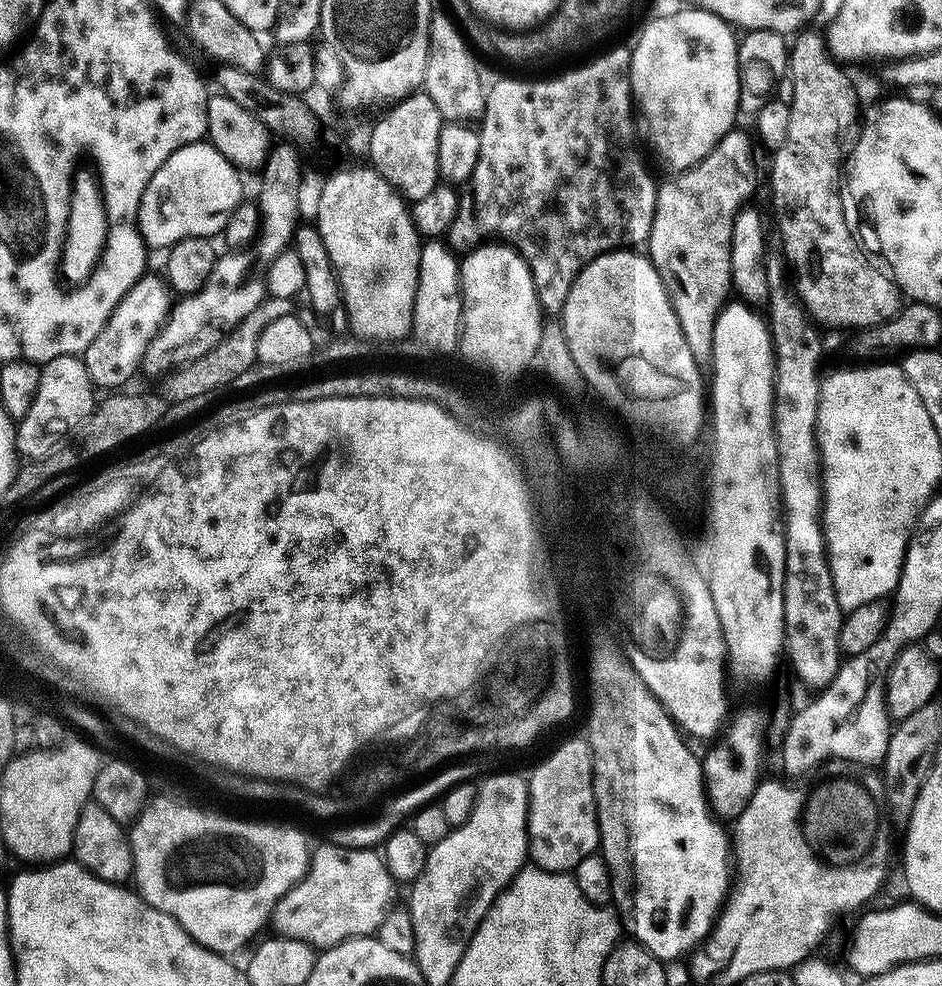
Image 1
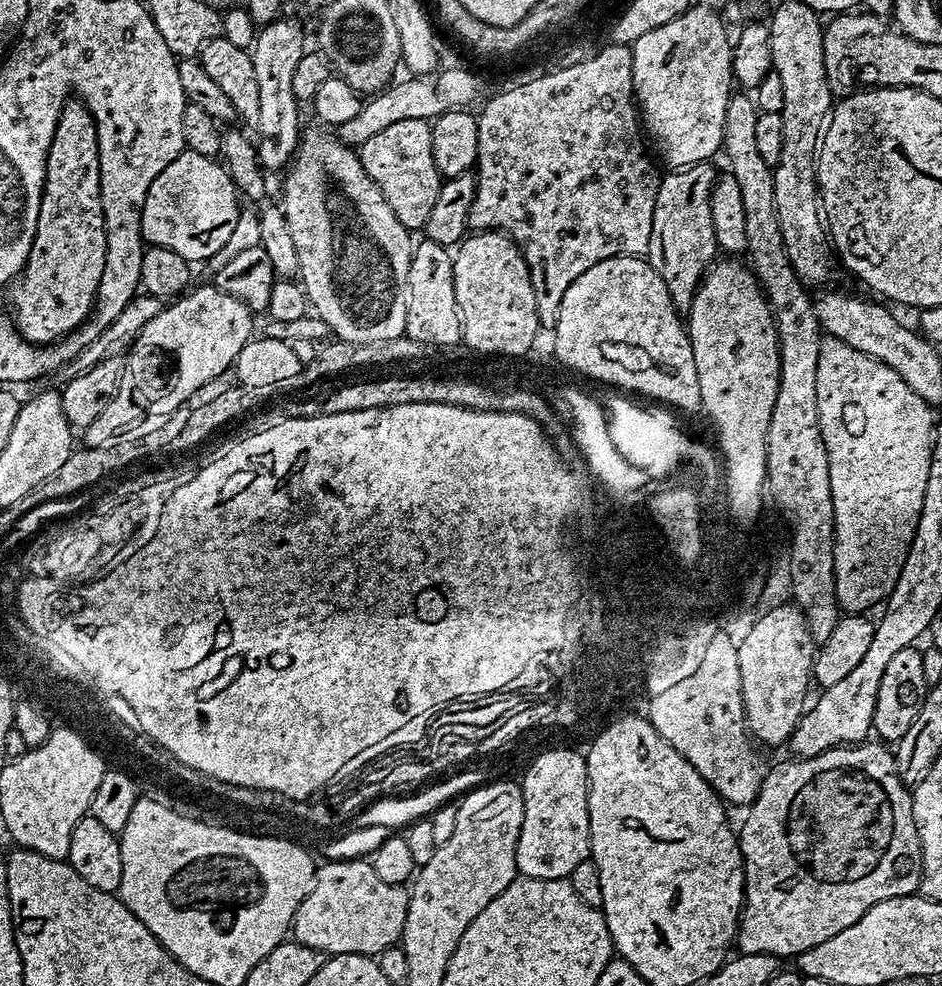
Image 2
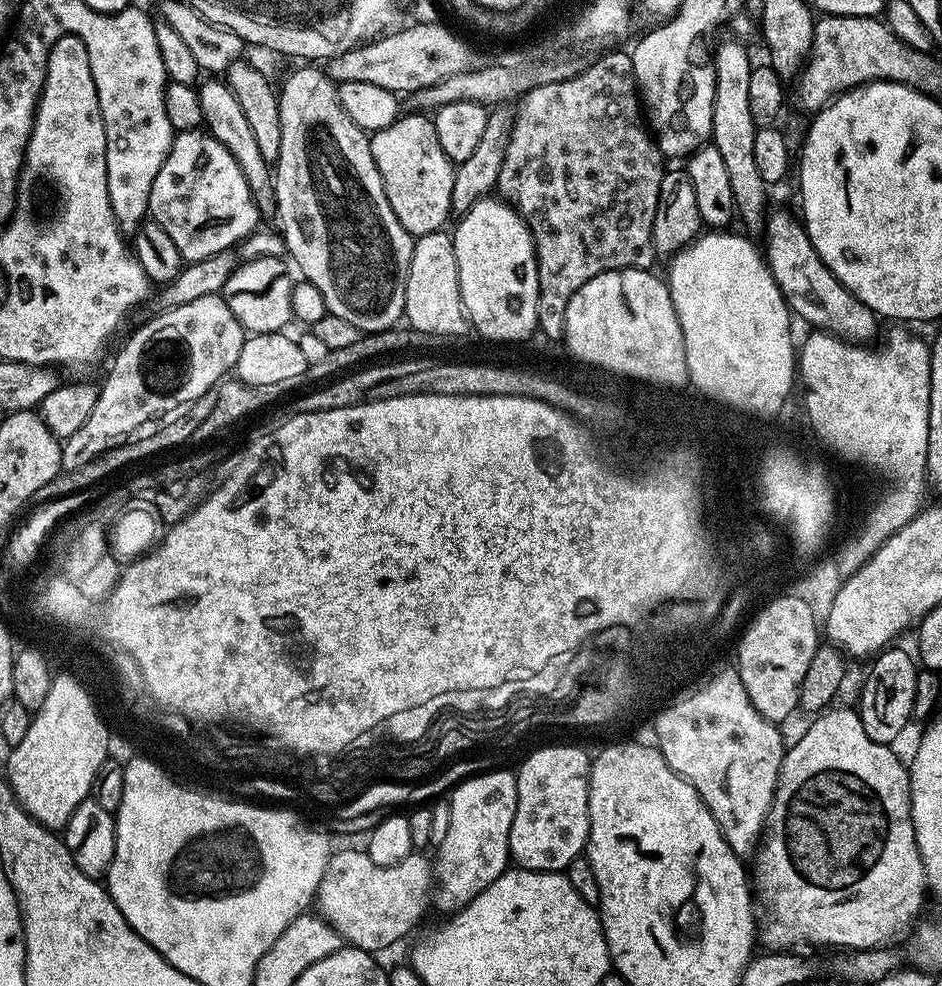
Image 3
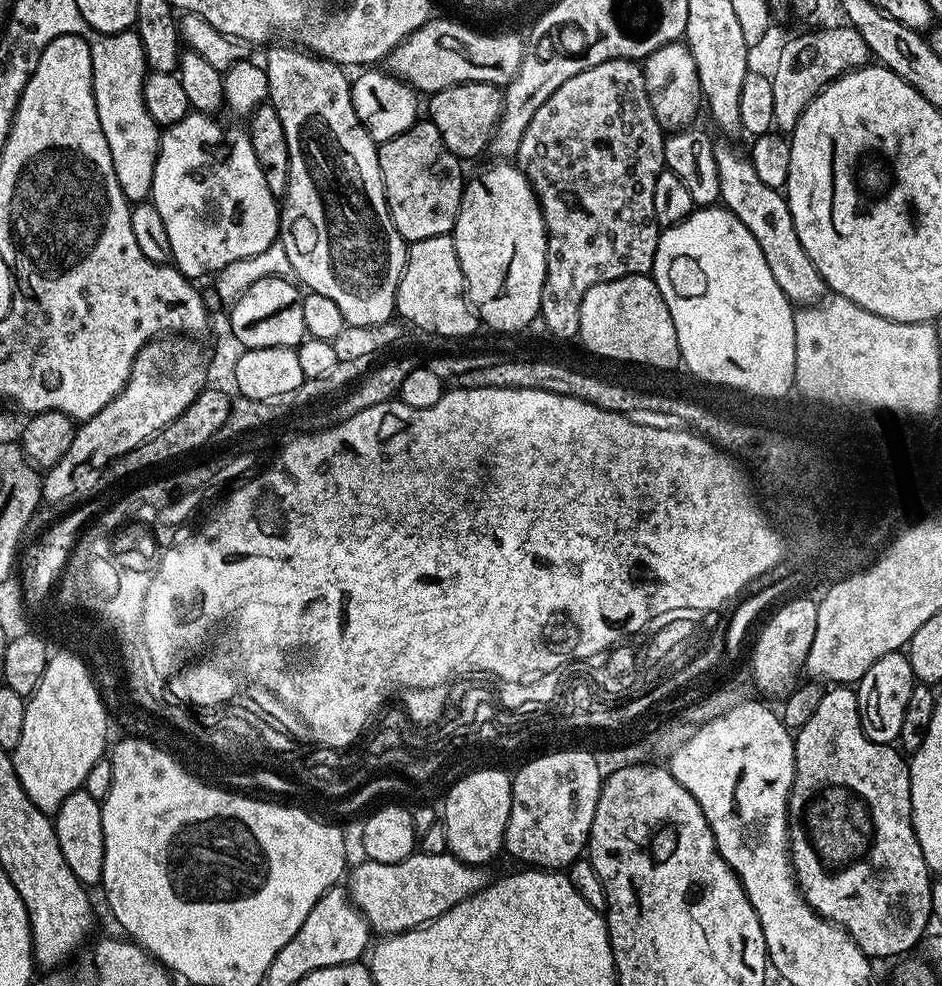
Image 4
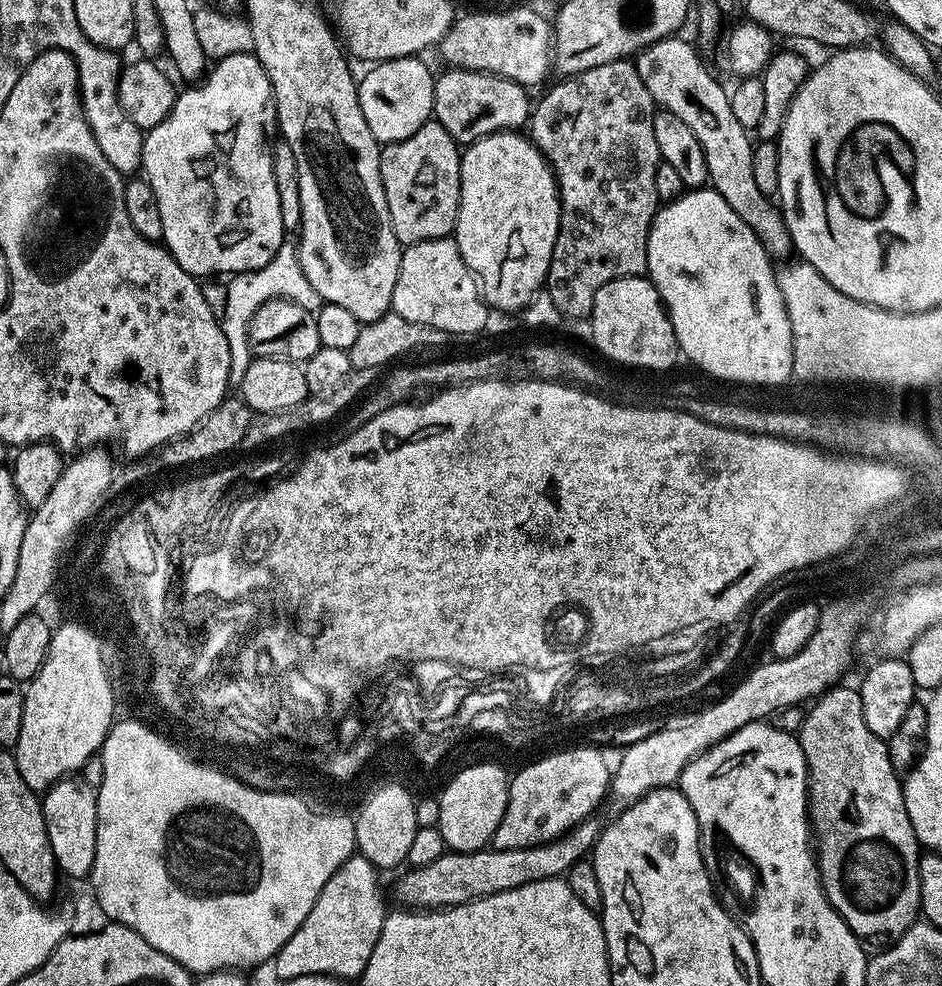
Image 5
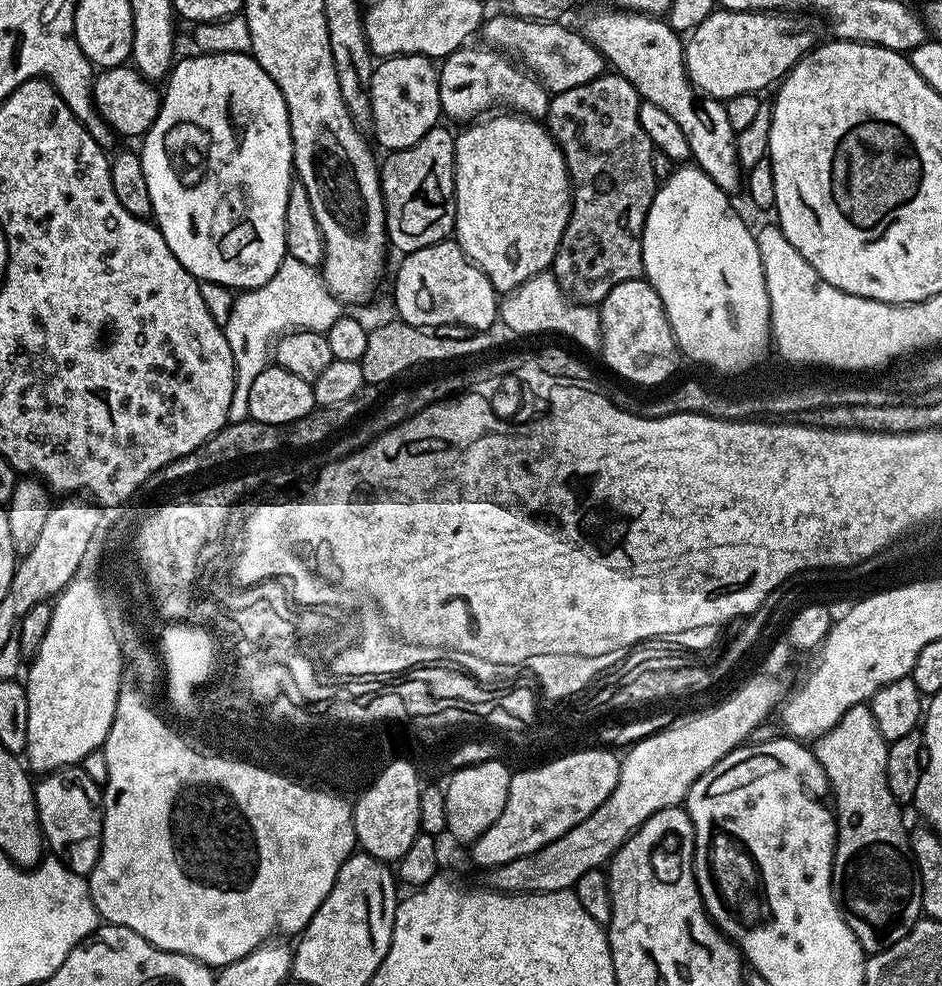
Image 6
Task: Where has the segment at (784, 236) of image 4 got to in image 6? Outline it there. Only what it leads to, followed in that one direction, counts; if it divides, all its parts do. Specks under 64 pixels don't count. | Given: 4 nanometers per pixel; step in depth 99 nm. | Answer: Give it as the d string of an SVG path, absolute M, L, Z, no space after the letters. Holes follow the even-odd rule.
M605 6L605 8L598 9L597 12L590 13L585 18L582 28L591 44L603 54L605 61L611 67L613 64L616 67L613 69L619 75L626 77L647 103L662 106L662 110L666 110L666 114L670 114L670 118L674 118L674 122L678 122L682 134L686 134L686 142L692 151L691 159L694 161L695 167L703 170L723 192L735 193L735 188L739 184L741 187L742 184L742 169L736 153L737 133L730 126L730 118L726 118L724 104L713 96L697 92L695 86L688 81L688 71L684 65L685 41L682 39L681 33L674 31L668 25L667 19L661 18L659 15L647 12L629 12L611 6Z

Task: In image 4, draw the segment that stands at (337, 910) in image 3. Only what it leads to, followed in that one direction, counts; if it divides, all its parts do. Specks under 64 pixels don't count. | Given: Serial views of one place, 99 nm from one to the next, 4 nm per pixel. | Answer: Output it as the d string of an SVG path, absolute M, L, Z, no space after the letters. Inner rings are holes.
M417 850L411 856L407 856L402 862L387 864L386 862L374 862L373 860L361 859L361 864L351 872L346 880L346 891L352 898L353 904L365 920L368 921L369 929L373 933L380 932L381 937L395 936L398 932L409 932L411 928L420 928L431 920L437 920L446 910L458 906L468 896L480 892L490 883L489 869L475 864L463 864L460 859L446 851L442 854L426 854Z

